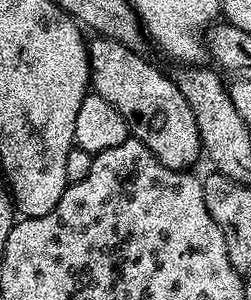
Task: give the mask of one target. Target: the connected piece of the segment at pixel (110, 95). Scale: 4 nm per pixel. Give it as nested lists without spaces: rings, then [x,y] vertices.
[[[96,36],[93,41],[88,44],[91,91],[106,98],[110,106],[114,106],[118,114],[122,114],[122,118],[128,121],[131,135],[141,140],[162,166],[172,169],[191,169],[193,167],[191,164],[202,156],[198,122],[194,118],[194,110],[190,110],[190,102],[186,102],[182,90],[178,90],[175,79],[169,73],[167,76],[166,73],[159,72],[150,61],[140,57],[139,51],[126,47],[122,42],[105,36]]]

